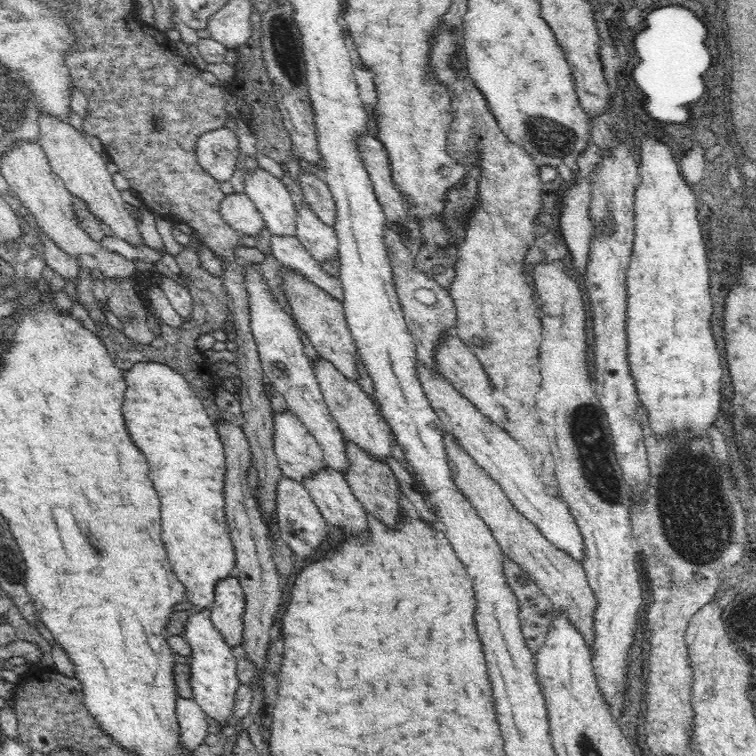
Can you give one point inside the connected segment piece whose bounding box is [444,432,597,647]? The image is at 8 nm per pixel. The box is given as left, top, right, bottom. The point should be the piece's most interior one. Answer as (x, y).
(563, 580)

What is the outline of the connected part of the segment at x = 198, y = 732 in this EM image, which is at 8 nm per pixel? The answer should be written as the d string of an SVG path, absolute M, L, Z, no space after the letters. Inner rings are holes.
M182 697L177 700L176 713L179 721L180 746L184 747L184 750L194 752L208 736L207 715L193 698Z

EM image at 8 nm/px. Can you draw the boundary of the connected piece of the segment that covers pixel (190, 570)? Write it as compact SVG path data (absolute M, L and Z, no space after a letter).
M158 361L138 362L126 372L126 396L122 408L132 442L136 442L140 452L144 452L144 456L148 458L148 476L152 478L156 490L162 494L162 540L166 544L168 560L174 572L186 586L185 600L191 604L189 612L192 614L209 609L214 602L217 582L233 575L236 566L231 534L224 520L226 460L218 430L204 410L200 398L190 388L188 380L172 367Z

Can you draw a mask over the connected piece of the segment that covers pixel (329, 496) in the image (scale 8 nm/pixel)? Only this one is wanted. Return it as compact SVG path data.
M325 466L320 474L316 474L316 478L308 477L308 482L303 482L303 485L327 524L338 528L352 528L354 532L366 532L366 510L362 508L362 504L358 504L345 473Z

